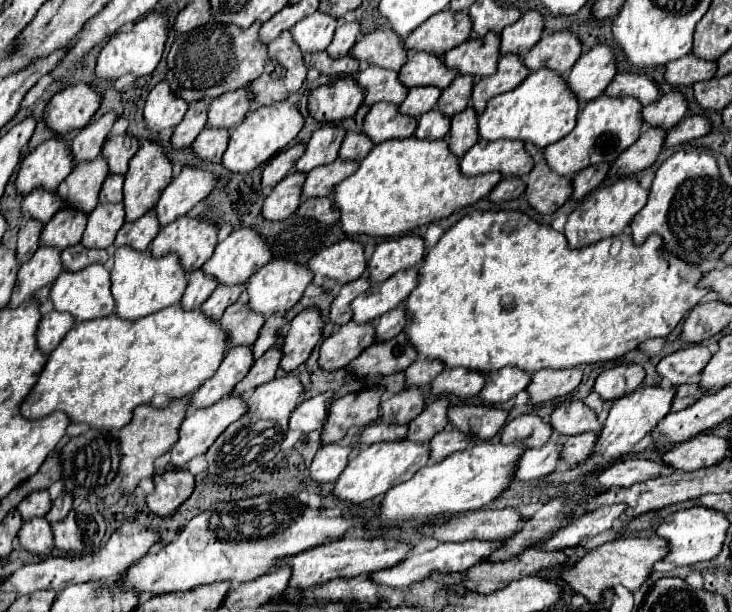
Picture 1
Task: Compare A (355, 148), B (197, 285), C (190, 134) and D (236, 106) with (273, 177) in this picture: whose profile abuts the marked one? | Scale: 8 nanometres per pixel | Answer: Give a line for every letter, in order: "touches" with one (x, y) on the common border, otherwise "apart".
A: apart
B: apart
C: apart
D: apart

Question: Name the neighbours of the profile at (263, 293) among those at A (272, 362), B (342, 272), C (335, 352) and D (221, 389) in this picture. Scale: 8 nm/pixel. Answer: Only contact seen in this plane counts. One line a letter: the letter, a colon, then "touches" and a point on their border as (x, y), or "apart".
A: apart
B: touches (311, 271)
C: apart
D: apart

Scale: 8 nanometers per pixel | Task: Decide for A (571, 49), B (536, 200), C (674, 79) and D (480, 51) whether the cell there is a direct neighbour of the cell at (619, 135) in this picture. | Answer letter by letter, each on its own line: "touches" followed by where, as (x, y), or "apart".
A: apart
B: touches (550, 169)
C: apart
D: apart

